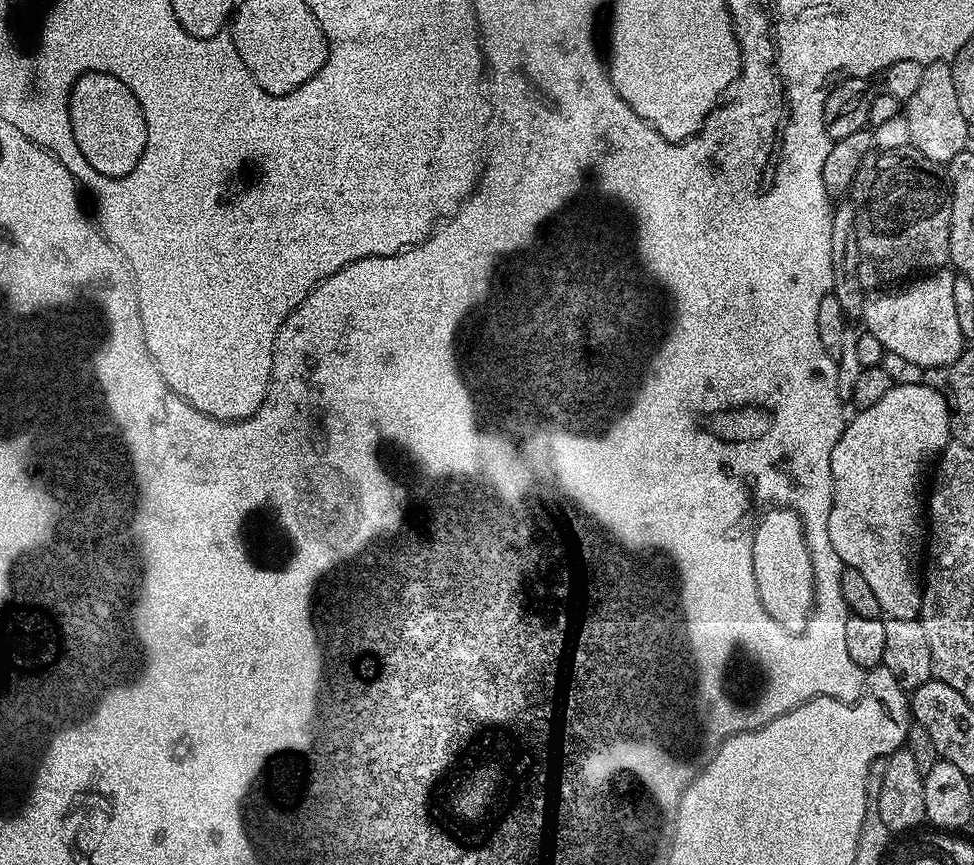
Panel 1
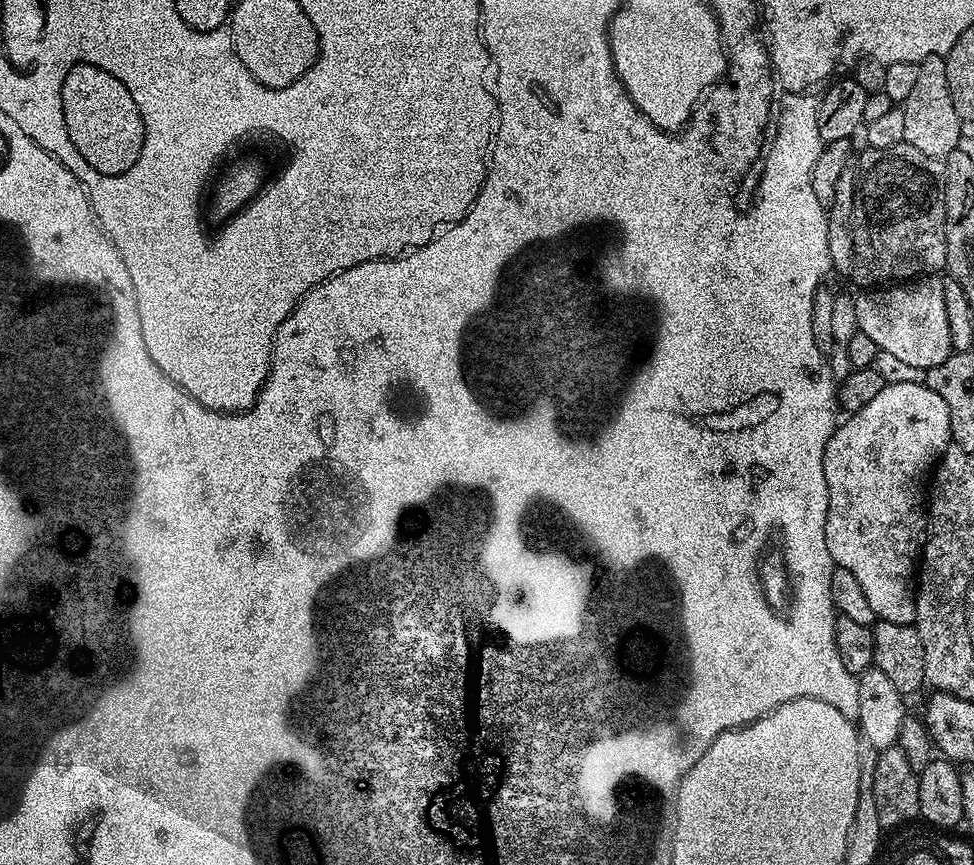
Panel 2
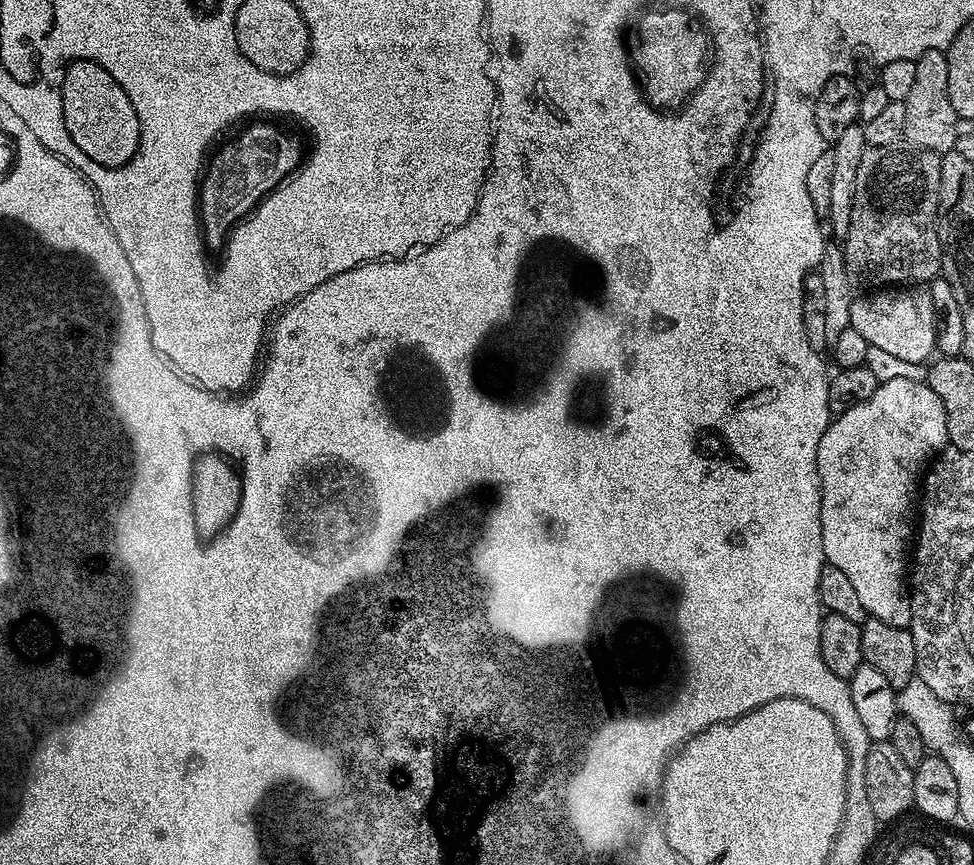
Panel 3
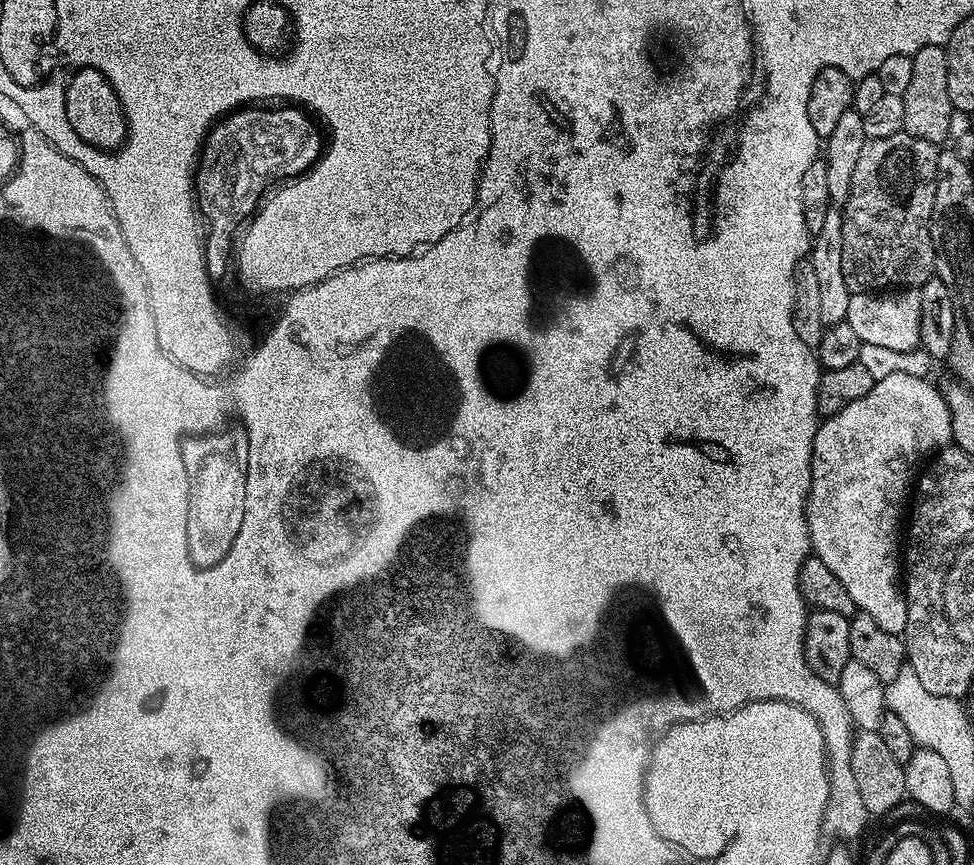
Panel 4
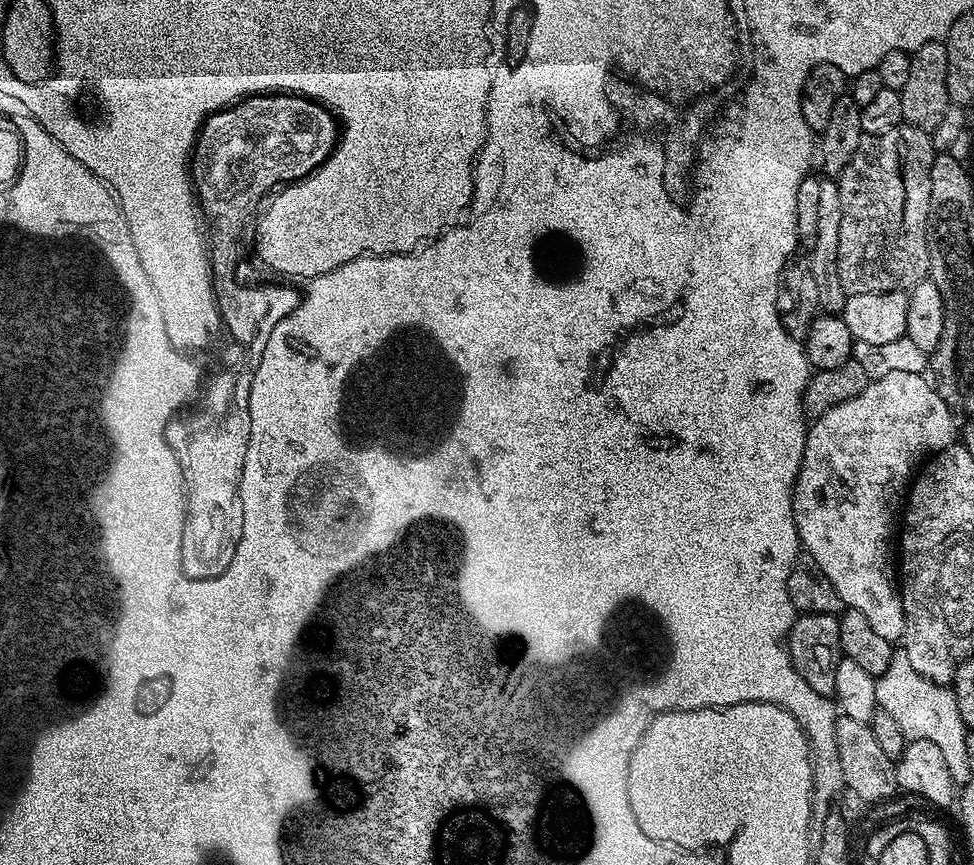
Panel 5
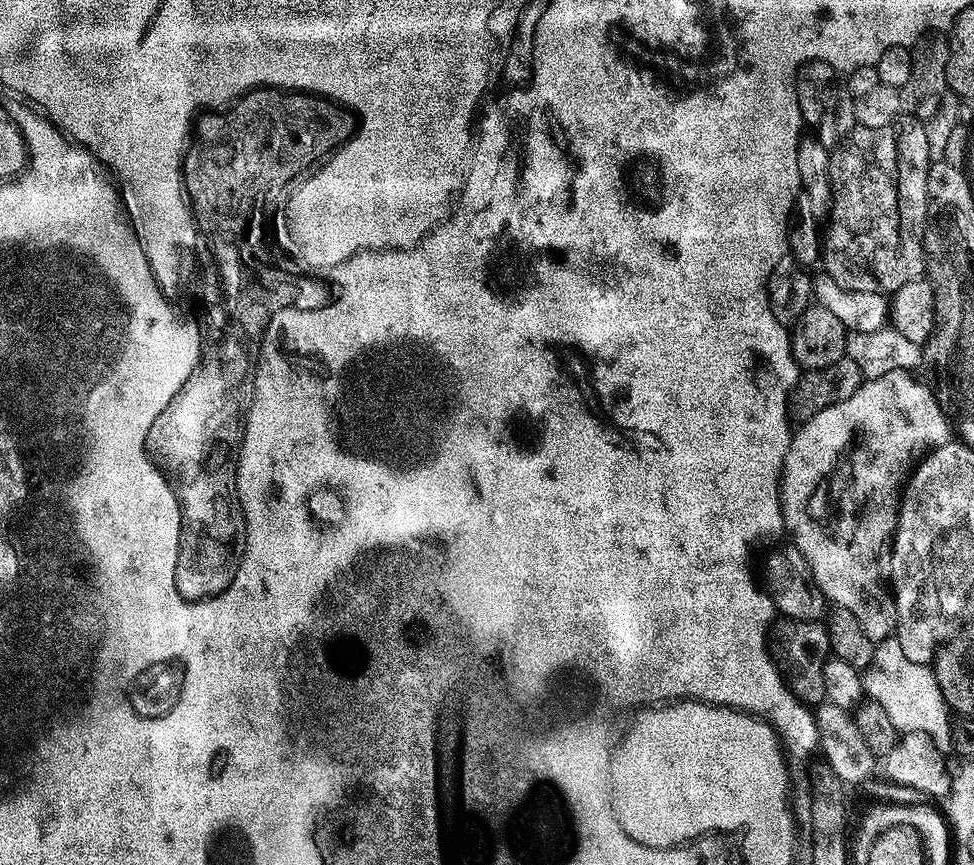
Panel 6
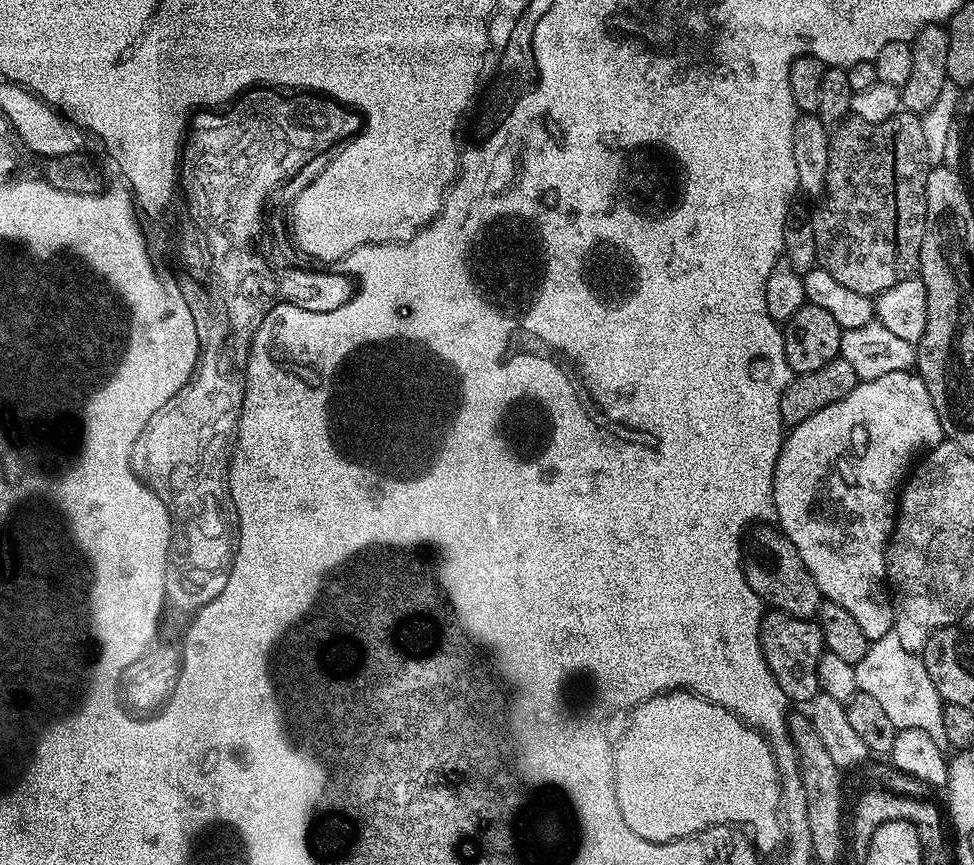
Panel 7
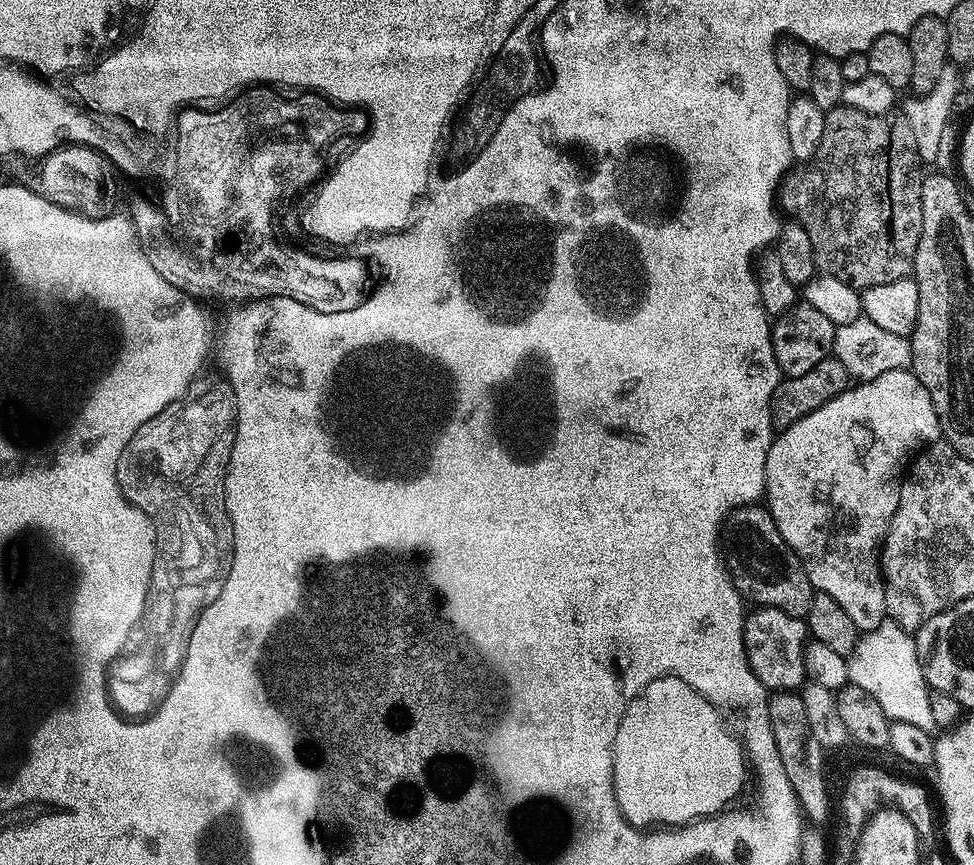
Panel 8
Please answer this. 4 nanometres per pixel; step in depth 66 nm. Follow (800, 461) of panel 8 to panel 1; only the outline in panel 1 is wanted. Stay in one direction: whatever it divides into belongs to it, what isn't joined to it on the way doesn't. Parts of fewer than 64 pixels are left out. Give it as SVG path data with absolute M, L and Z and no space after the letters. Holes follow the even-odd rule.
M896 382L886 394L882 394L879 402L874 406L861 408L855 413L857 416L847 421L844 425L844 433L838 438L834 450L830 454L830 474L832 475L832 505L830 506L830 522L828 523L828 540L834 546L838 558L844 563L845 568L858 570L865 578L866 583L874 592L878 600L878 606L885 617L894 620L915 620L920 615L920 607L926 598L922 591L922 561L926 556L926 484L924 488L924 475L928 472L928 463L935 461L940 453L950 443L950 413L948 401L937 388L931 388L923 382L909 384Z

